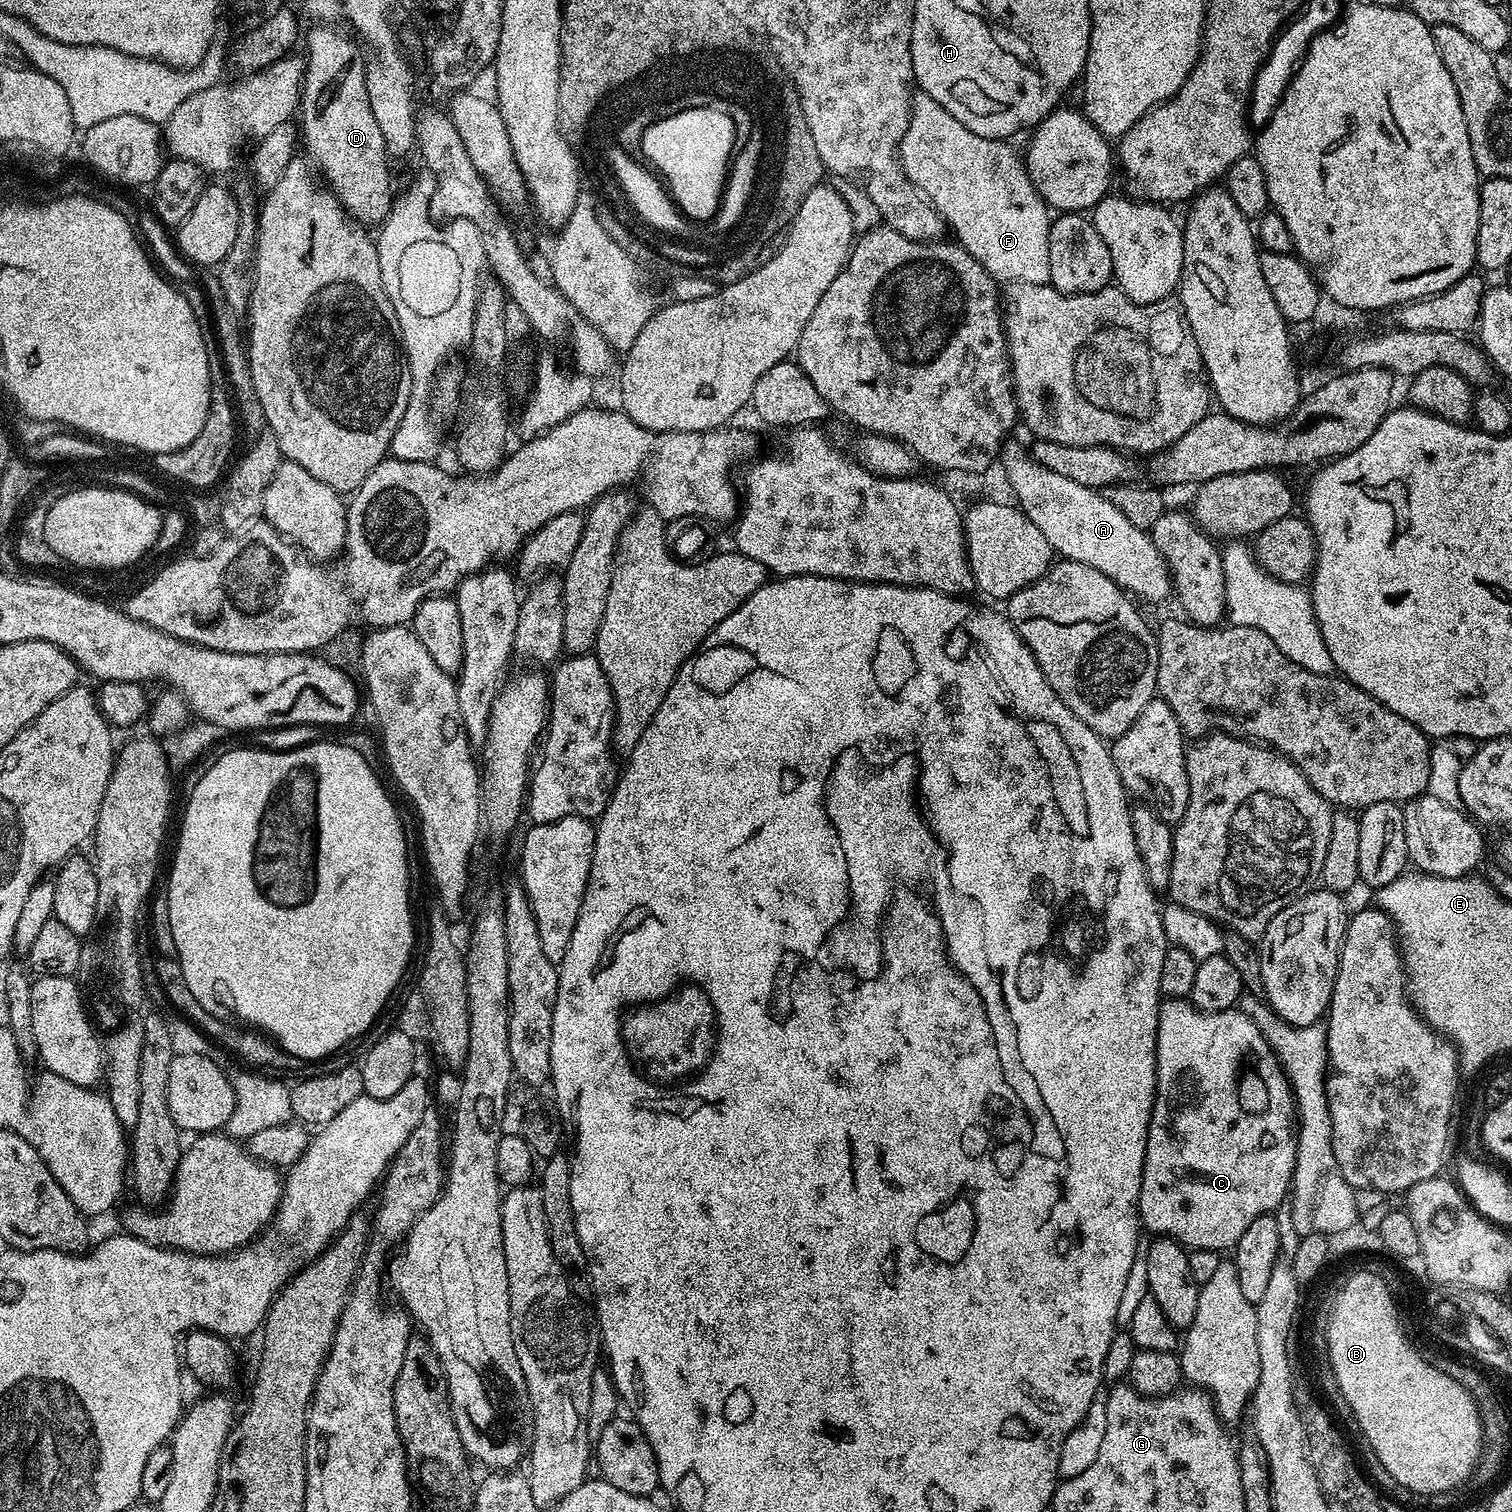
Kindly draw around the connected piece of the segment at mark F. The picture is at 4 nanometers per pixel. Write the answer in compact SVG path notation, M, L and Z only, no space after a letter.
M917 91L912 98L912 117L908 123L906 134L900 143L900 163L904 165L904 172L910 178L910 182L914 182L920 187L928 201L940 211L940 216L945 225L950 229L950 232L957 236L953 237L958 241L960 247L966 249L992 275L993 280L1014 284L1021 284L1022 282L1047 284L1050 278L1050 242L1048 241L1050 238L1050 230L1048 229L1050 209L1038 194L1036 187L1030 182L1030 174L1021 153L1019 156L1010 145L1011 143L1008 140L982 138L978 134L974 134L974 130L966 130L966 126L962 126L962 122L958 122L958 118L954 118L954 114L950 114L945 108L938 106L938 102L934 102L934 98L930 98L925 92Z

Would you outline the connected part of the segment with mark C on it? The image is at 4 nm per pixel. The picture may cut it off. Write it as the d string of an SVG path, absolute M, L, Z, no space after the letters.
M1165 999L1160 1006L1158 1034L1156 1035L1156 1101L1152 1107L1152 1117L1146 1138L1146 1158L1142 1170L1142 1190L1140 1191L1140 1223L1157 1237L1168 1236L1191 1250L1201 1248L1223 1253L1224 1248L1235 1249L1238 1238L1246 1234L1246 1226L1254 1218L1275 1213L1280 1203L1285 1203L1292 1186L1292 1175L1296 1165L1296 1133L1298 1117L1296 1102L1292 1099L1292 1088L1284 1077L1272 1046L1259 1032L1258 1026L1241 1010L1228 1008L1225 1012L1200 1012L1187 999Z

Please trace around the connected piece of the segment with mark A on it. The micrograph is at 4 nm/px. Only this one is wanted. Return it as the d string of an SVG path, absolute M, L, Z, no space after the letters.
M1014 440L1007 441L1001 447L1000 467L1014 492L1017 505L1034 526L1042 531L1046 540L1050 542L1053 551L1063 559L1082 562L1084 565L1094 566L1099 572L1106 574L1117 585L1131 595L1142 597L1150 602L1160 602L1171 597L1172 575L1161 556L1161 552L1152 543L1151 537L1125 517L1113 505L1105 500L1103 493L1097 489L1081 486L1054 470L1046 470L1044 466L1031 457L1027 447Z

